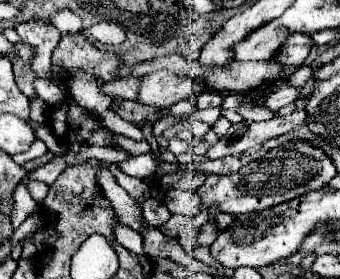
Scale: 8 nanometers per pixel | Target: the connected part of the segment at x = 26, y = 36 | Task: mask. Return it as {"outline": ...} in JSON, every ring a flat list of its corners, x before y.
{"outline":[[24,23,16,27,16,33,22,37,24,43,36,49,36,57,32,61,32,69,38,77,50,79,50,55,60,43,60,33,54,25,46,23]]}

